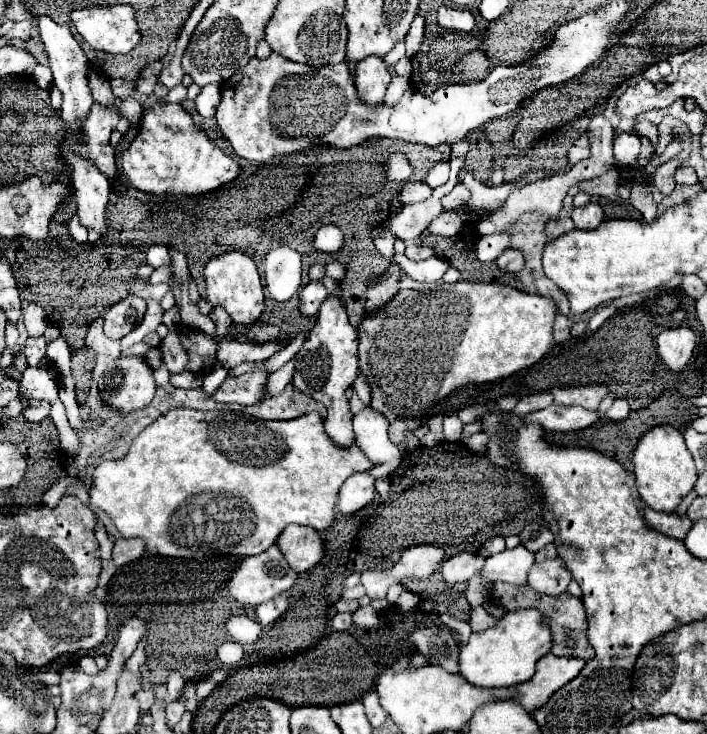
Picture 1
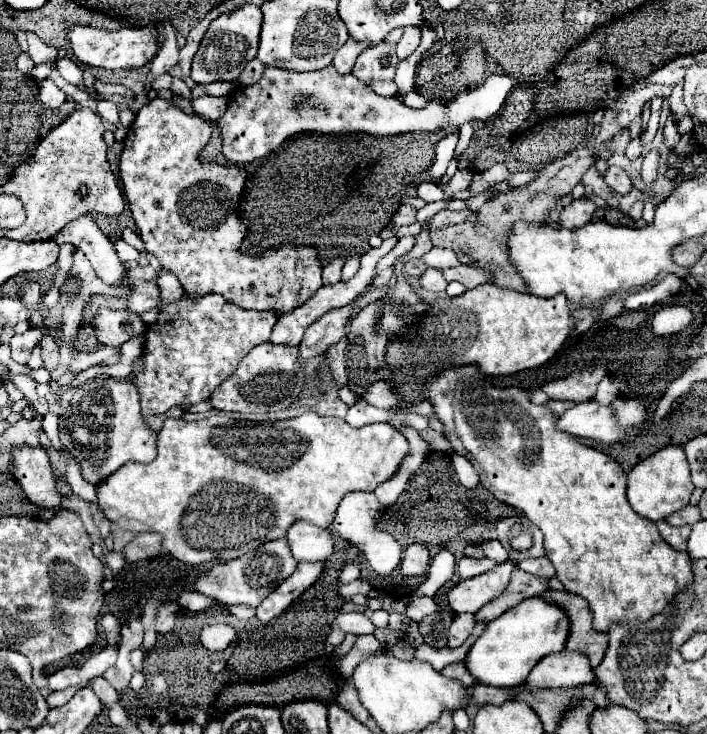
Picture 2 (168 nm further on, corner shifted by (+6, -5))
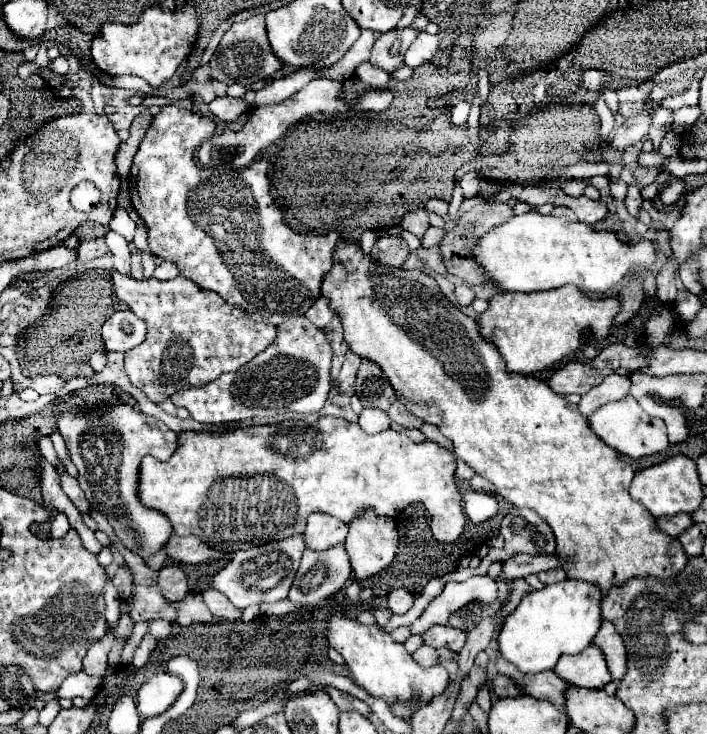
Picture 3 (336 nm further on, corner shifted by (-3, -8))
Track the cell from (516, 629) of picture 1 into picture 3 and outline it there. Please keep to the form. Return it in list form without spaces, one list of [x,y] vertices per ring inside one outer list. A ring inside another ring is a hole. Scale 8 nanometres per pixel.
[[[564,579],[564,583],[544,585],[538,591],[530,591],[514,613],[504,621],[504,627],[498,637],[500,651],[506,661],[516,665],[522,673],[540,673],[554,669],[562,655],[580,653],[592,643],[600,625],[602,625],[602,589],[598,585]]]

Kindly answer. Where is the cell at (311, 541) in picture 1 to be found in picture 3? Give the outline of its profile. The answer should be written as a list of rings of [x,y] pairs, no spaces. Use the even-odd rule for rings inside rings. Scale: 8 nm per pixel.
[[[310,513],[304,539],[306,539],[308,549],[324,551],[338,543],[344,543],[346,533],[348,533],[348,523],[328,513]]]

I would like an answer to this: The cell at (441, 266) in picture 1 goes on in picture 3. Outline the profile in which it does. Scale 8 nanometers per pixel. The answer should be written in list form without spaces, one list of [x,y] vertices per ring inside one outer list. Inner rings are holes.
[[[458,285],[456,287],[456,299],[458,299],[460,305],[466,307],[466,305],[472,305],[472,301],[476,299],[476,293],[470,285]]]

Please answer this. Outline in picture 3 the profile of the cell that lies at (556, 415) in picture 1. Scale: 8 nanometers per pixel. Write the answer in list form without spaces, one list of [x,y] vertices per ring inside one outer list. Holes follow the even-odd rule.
[[[626,397],[616,403],[608,403],[600,407],[592,417],[590,417],[590,427],[592,431],[612,449],[616,449],[622,455],[628,455],[632,459],[656,455],[668,447],[668,437],[666,437],[666,425],[658,417],[650,417],[642,411],[638,401],[634,397]]]

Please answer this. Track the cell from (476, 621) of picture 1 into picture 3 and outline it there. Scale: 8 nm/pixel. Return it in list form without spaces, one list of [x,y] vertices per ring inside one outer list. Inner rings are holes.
[[[432,627],[430,631],[426,631],[422,635],[424,643],[426,645],[432,645],[432,647],[446,647],[454,653],[458,653],[462,647],[464,647],[464,641],[466,641],[466,633],[460,631],[460,629],[454,629],[454,627]]]

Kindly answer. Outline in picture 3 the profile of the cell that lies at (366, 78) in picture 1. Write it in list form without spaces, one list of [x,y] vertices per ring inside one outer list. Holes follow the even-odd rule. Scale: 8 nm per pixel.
[[[410,25],[402,27],[402,29],[392,29],[388,33],[382,33],[374,41],[370,63],[388,71],[388,73],[394,71],[398,65],[404,63],[404,53],[416,37],[418,37],[418,31],[412,29]]]

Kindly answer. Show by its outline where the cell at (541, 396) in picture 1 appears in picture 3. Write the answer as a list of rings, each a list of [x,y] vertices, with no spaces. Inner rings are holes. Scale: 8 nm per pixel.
[[[608,375],[600,385],[596,385],[592,391],[588,391],[580,401],[580,413],[590,417],[596,409],[600,409],[606,403],[620,401],[628,397],[630,393],[630,379],[620,375]]]

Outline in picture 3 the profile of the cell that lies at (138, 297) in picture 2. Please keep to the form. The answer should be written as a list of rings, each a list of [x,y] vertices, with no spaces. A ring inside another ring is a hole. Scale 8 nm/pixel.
[[[112,271],[112,277],[118,299],[128,303],[148,327],[144,343],[126,353],[126,373],[132,385],[140,387],[154,403],[162,403],[174,391],[202,387],[226,371],[236,371],[276,337],[276,327],[252,321],[218,293],[202,289],[182,275],[170,281],[136,281]]]

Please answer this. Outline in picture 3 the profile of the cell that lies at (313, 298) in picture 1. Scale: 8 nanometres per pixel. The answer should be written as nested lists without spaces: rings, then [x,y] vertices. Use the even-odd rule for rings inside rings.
[[[164,105],[152,119],[130,169],[130,195],[136,213],[148,225],[150,251],[156,257],[178,265],[180,273],[196,285],[216,291],[224,301],[242,311],[256,313],[264,323],[280,325],[290,317],[304,315],[320,297],[320,281],[332,267],[332,251],[340,239],[338,231],[326,235],[296,233],[282,217],[280,207],[270,195],[268,159],[260,157],[242,169],[216,167],[200,169],[194,163],[194,151],[200,139],[214,135],[214,121],[176,105]]]

